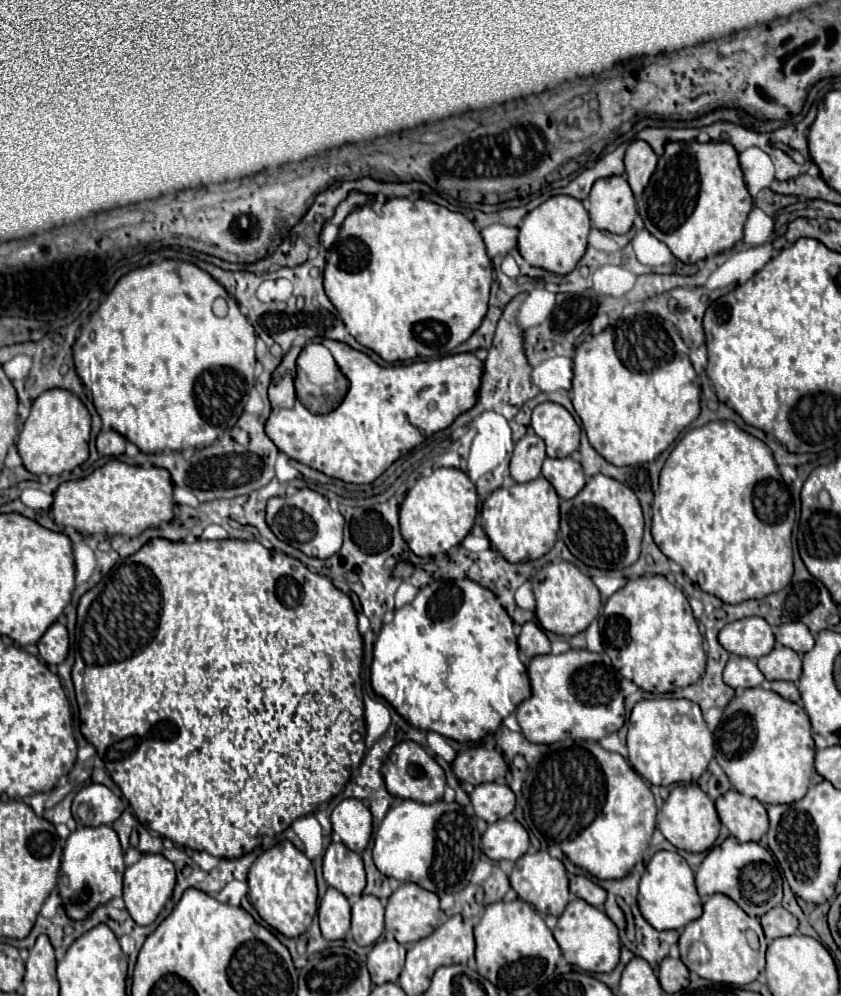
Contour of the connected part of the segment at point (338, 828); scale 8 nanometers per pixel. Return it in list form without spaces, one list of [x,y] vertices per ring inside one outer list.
[[[343,799],[331,813],[333,831],[355,853],[361,853],[373,833],[371,811],[359,799]]]

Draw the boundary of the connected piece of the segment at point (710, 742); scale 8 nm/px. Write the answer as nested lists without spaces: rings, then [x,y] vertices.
[[[643,699],[629,717],[629,761],[651,785],[691,783],[701,777],[715,754],[715,739],[697,703],[687,699]]]

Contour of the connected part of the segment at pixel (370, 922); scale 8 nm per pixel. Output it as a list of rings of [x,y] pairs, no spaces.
[[[361,895],[353,903],[351,933],[357,945],[373,945],[383,935],[383,905],[377,897]]]

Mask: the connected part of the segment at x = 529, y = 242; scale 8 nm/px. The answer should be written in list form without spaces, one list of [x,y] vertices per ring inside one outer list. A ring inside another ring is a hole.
[[[567,195],[549,197],[537,209],[525,215],[523,223],[519,225],[519,253],[527,263],[533,267],[541,267],[551,273],[565,275],[575,269],[579,259],[587,249],[587,235],[591,229],[589,213],[585,211],[581,201],[575,201]]]

